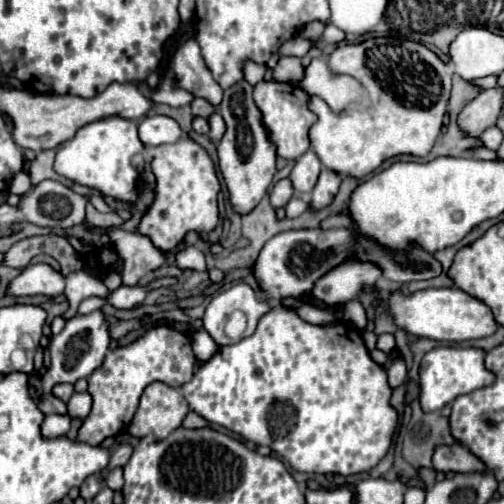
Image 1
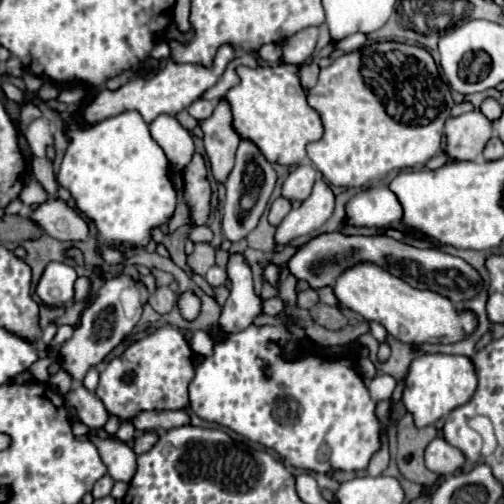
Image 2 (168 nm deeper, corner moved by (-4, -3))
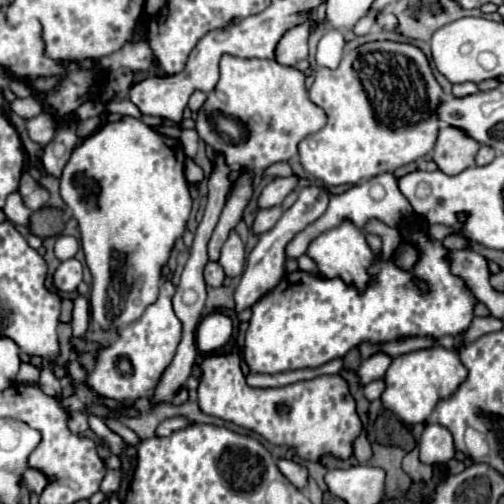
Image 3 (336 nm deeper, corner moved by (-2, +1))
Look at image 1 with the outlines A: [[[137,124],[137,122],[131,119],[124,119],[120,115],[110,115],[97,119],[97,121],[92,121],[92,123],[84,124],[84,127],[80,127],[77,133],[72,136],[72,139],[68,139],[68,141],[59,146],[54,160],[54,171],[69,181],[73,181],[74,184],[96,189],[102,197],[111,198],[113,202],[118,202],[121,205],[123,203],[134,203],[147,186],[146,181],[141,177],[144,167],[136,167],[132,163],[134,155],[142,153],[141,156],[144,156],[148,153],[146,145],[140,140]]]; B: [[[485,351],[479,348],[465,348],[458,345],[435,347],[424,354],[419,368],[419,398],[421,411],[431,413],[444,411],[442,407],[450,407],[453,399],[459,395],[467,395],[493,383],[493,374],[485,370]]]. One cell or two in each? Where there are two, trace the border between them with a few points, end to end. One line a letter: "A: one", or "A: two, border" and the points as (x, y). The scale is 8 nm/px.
A: one
B: one

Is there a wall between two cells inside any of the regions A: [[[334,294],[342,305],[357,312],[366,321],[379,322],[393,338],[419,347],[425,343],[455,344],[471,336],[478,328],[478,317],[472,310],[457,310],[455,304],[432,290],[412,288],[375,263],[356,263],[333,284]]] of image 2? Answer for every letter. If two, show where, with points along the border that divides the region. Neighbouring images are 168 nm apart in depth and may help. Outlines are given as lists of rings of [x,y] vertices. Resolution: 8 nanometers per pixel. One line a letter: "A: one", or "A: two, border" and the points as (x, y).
A: one

